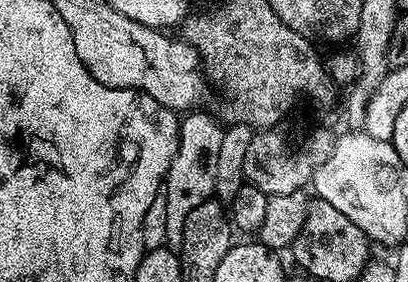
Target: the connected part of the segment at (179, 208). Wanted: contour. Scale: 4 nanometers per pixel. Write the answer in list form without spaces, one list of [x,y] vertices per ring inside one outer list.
[[[196,109],[185,114],[180,119],[180,136],[178,137],[178,153],[174,153],[174,161],[168,170],[168,178],[164,180],[162,189],[166,193],[166,245],[171,251],[179,252],[182,245],[182,233],[186,225],[186,217],[202,201],[213,198],[216,193],[216,174],[218,173],[218,152],[222,145],[224,127],[216,124],[208,115],[203,115],[203,110]]]

